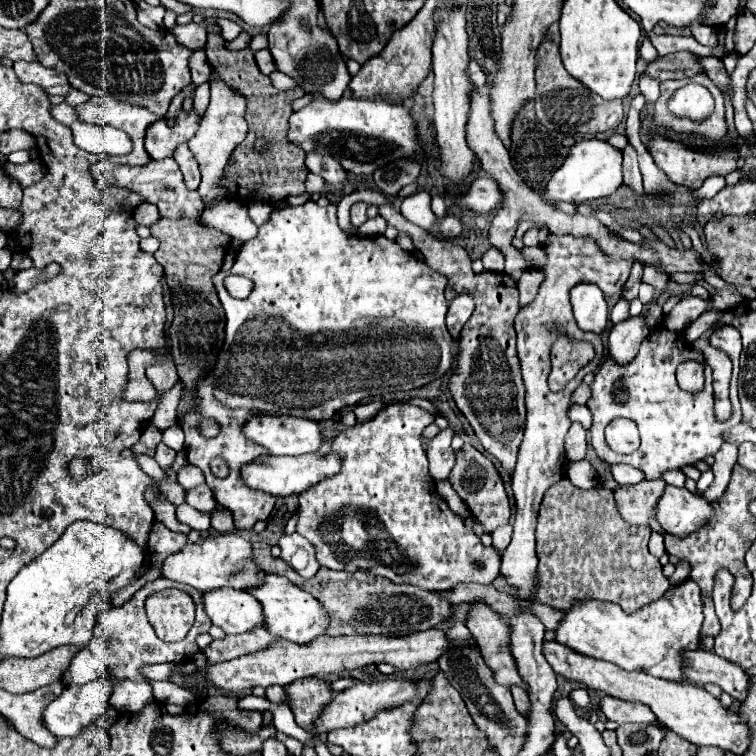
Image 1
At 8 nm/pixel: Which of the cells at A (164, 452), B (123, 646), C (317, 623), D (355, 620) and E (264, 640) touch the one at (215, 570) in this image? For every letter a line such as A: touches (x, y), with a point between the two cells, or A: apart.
A: apart
B: touches (181, 582)
C: touches (257, 584)
D: touches (255, 562)
E: apart

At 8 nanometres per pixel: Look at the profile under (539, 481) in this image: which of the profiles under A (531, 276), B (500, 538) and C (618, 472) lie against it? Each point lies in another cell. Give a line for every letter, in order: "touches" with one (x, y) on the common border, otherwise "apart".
A: touches (538, 287)
B: touches (510, 538)
C: apart

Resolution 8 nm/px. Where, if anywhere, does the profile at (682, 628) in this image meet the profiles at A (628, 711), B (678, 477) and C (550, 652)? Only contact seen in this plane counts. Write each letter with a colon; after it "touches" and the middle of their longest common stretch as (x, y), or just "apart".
A: apart
B: apart
C: touches (616, 663)

